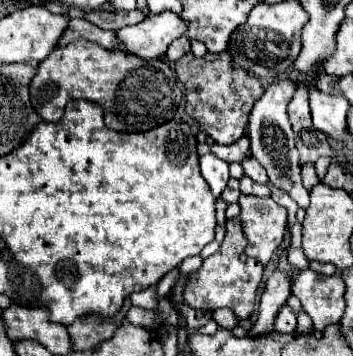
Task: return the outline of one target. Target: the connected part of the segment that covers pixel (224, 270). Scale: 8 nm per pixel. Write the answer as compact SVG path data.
M231 218L231 220L227 220L225 228L227 228L227 234L225 234L225 240L223 240L219 252L205 258L203 266L197 272L189 274L185 290L183 290L183 302L189 304L191 308L205 310L205 312L213 312L217 308L227 306L239 318L249 318L255 308L257 288L263 278L263 266L261 266L261 262L257 262L255 258L249 258L245 254L247 238L243 234L241 220Z

